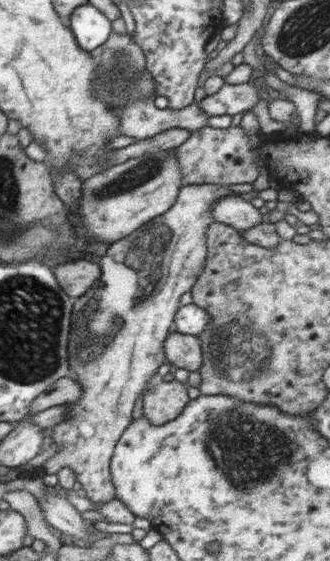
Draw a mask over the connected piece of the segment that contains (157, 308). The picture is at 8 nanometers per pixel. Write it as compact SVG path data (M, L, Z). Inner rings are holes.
M203 184L202 186L192 186L186 185L180 188L178 198L174 202L174 205L171 207L169 212L167 212L163 216L159 216L157 219L150 221L149 224L142 225L141 228L137 230L137 232L132 232L128 237L124 237L124 239L115 241L108 246L108 251L104 256L101 257L100 267L101 267L101 275L97 281L94 281L93 286L84 293L80 298L75 300L74 304L74 319L76 321L76 335L72 338L71 351L70 351L70 361L72 362L72 366L74 368L73 378L76 378L80 385L82 386L82 394L80 398L75 401L72 405L72 415L66 418L66 420L62 421L60 425L56 425L55 428L46 428L44 430L44 439L42 443L42 447L40 447L40 451L38 454L42 453L42 451L46 451L49 449L51 445L55 444L58 447L58 450L48 458L40 467L41 474L43 475L54 475L60 471L60 469L72 469L74 471L74 475L76 475L75 481L82 484L83 489L85 489L87 493L87 497L93 502L109 502L113 499L116 499L116 486L114 486L114 482L112 482L112 476L110 476L110 463L112 461L112 455L114 453L114 449L116 447L116 443L120 439L120 436L124 434L124 431L133 423L132 413L134 413L134 405L136 405L136 401L138 401L138 397L142 395L142 391L150 385L150 381L152 381L152 377L156 371L158 371L158 367L166 362L165 356L165 339L169 336L169 329L174 328L174 318L176 315L176 311L180 305L180 298L185 293L191 291L195 283L197 282L200 273L202 273L202 269L206 267L206 261L208 261L208 228L215 222L215 219L212 215L212 208L214 205L217 205L218 199L222 199L222 197L241 197L248 201L254 198L252 193L238 195L231 191L229 191L228 186L215 185L215 184ZM122 333L128 333L128 339L122 339Z

